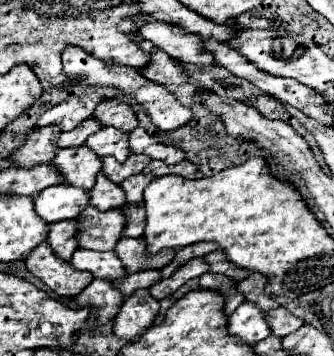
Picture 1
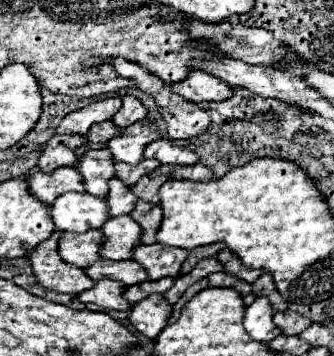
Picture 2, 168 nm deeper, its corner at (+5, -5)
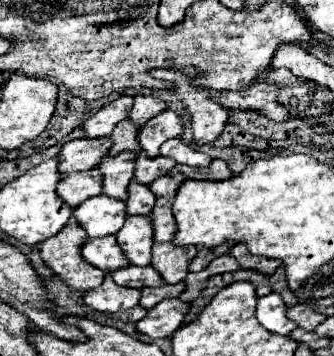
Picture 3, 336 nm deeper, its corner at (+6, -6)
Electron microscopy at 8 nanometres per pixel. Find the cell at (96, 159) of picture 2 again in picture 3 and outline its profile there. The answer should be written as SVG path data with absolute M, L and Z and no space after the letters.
M120 152L118 156L106 156L98 166L104 174L104 194L126 200L126 188L134 178L136 152Z

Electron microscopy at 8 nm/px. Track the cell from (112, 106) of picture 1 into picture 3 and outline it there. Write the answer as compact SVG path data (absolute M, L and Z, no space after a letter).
M136 96L134 98L134 106L132 106L132 112L130 112L130 120L136 124L136 126L142 126L146 124L150 118L158 116L160 112L164 112L168 108L168 104L160 98L154 98L154 96Z

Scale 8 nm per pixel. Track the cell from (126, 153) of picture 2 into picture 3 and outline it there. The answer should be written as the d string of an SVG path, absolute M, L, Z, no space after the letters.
M166 110L158 116L154 116L150 122L146 122L140 130L140 146L150 158L156 158L160 154L160 146L170 140L178 138L184 132L184 122L178 118L176 112Z

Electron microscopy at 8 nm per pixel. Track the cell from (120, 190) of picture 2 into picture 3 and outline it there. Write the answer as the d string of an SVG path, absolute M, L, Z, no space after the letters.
M136 180L130 182L128 200L126 200L128 214L150 214L154 208L154 202L156 202L156 196L152 194L152 190L148 186L144 186Z

